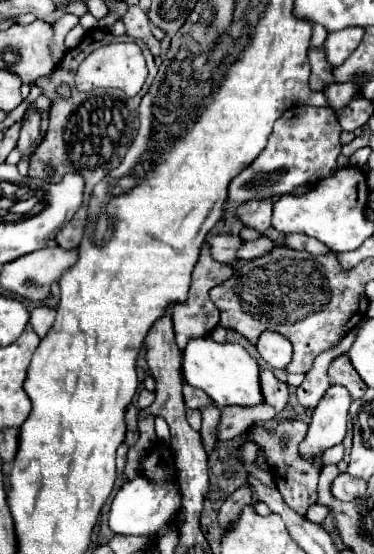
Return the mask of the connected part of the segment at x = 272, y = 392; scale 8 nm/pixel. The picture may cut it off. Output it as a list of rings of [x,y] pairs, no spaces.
[[[260,370],[260,380],[262,380],[262,394],[266,404],[274,406],[278,412],[284,410],[284,406],[288,404],[288,386],[284,382],[280,382],[270,370]]]

